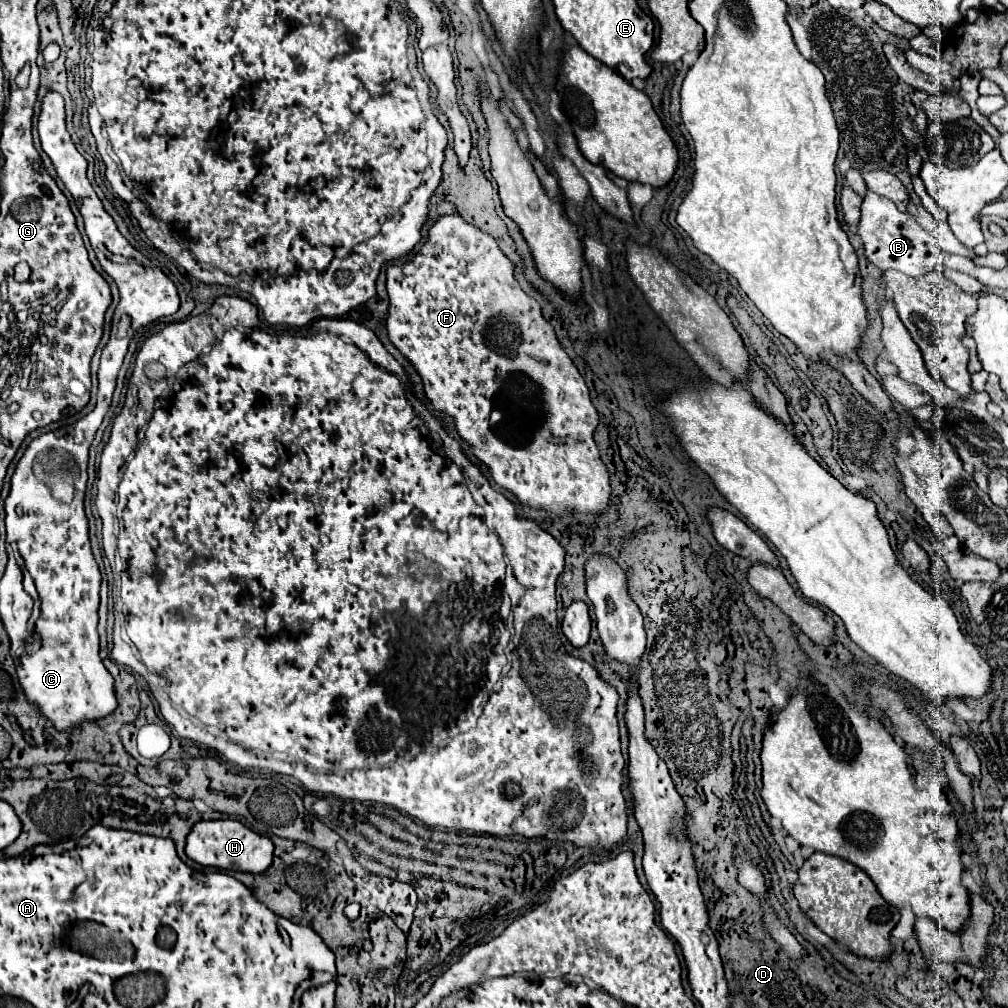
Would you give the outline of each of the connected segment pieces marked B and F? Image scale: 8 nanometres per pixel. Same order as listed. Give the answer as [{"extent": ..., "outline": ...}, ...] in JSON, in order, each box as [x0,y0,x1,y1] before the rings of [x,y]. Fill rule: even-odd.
[{"extent":[858,190,946,278],"outline":[[[872,190],[864,194],[858,234],[864,242],[866,258],[880,270],[894,268],[916,278],[940,266],[944,274],[943,260],[946,253],[943,253],[935,243],[934,234],[932,232],[928,234],[908,212],[900,212],[888,198],[878,196]]]},{"extent":[386,216,610,514],"outline":[[[440,216],[436,224],[428,232],[426,244],[420,248],[420,252],[406,264],[390,264],[386,268],[386,290],[388,290],[388,318],[386,318],[386,330],[390,342],[402,352],[402,356],[414,366],[418,376],[424,384],[424,396],[430,400],[432,408],[436,412],[448,414],[454,420],[454,428],[458,436],[470,444],[472,454],[490,470],[494,482],[512,492],[520,506],[524,508],[540,508],[552,514],[566,514],[566,512],[582,512],[582,514],[602,514],[610,504],[610,474],[608,468],[604,468],[604,462],[600,460],[600,450],[594,442],[594,430],[598,426],[598,412],[594,404],[590,402],[588,388],[584,384],[584,378],[568,358],[568,354],[562,350],[560,342],[556,340],[554,328],[544,320],[540,312],[540,304],[530,298],[516,282],[514,278],[514,264],[502,254],[496,240],[476,226],[468,224],[460,216]]]}]

